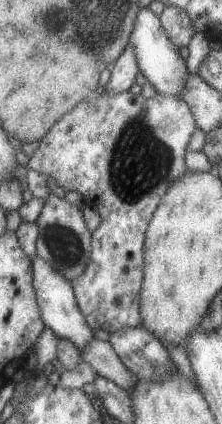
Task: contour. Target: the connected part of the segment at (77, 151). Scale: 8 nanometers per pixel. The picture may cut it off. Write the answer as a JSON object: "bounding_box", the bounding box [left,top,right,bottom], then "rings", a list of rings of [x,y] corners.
{"bounding_box":[22,90,195,333],"rings":[[[127,90],[111,95],[93,92],[66,112],[39,141],[39,147],[27,159],[22,159],[26,168],[49,176],[64,191],[77,192],[83,198],[84,207],[99,213],[100,224],[90,234],[90,263],[71,281],[77,308],[90,329],[109,333],[121,327],[141,326],[139,291],[143,283],[144,236],[161,197],[187,171],[184,155],[195,129],[190,108],[174,96],[155,94],[145,99]]]}

